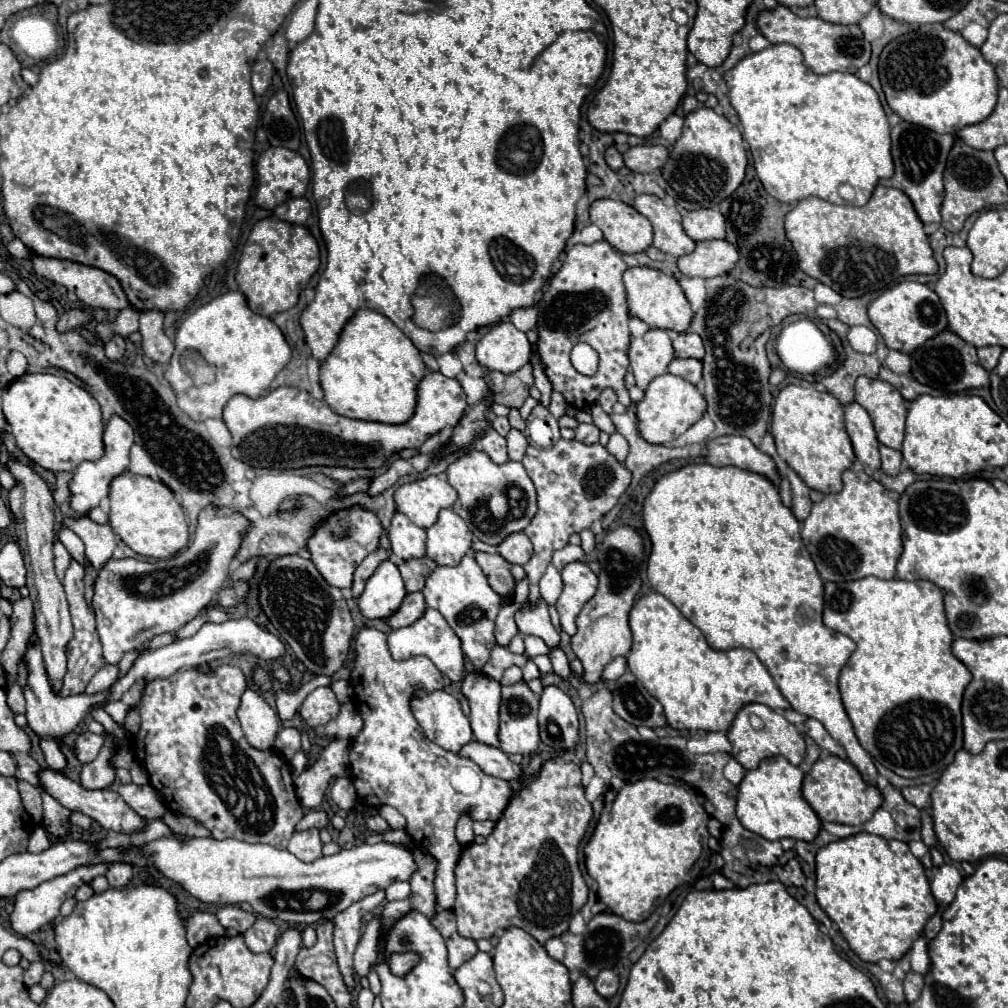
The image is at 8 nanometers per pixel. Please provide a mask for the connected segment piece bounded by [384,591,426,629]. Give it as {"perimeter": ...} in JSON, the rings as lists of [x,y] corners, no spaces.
{"perimeter":[[[420,591],[416,593],[408,593],[402,601],[402,605],[390,615],[386,617],[384,621],[392,627],[392,629],[400,629],[400,627],[406,627],[406,625],[412,625],[416,619],[422,617],[426,605],[424,605],[424,597]]]}

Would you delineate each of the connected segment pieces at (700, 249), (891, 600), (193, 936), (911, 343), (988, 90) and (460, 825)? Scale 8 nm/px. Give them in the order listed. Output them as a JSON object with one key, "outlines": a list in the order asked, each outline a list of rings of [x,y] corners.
{"outlines":[[[[706,239],[698,241],[694,251],[676,259],[676,265],[686,277],[718,277],[726,275],[732,265],[736,265],[738,253],[736,247],[724,239]]],[[[864,577],[858,581],[846,581],[846,583],[824,583],[824,625],[828,629],[834,629],[846,637],[850,637],[856,643],[856,651],[852,653],[852,657],[848,659],[848,663],[842,667],[840,677],[838,677],[838,687],[840,687],[840,695],[842,695],[842,703],[844,709],[854,725],[854,733],[860,741],[860,745],[884,767],[892,769],[896,775],[900,777],[922,777],[922,775],[930,775],[936,771],[944,771],[952,761],[956,751],[962,749],[962,713],[960,713],[960,701],[962,701],[962,693],[966,689],[966,685],[972,679],[972,673],[968,673],[966,665],[960,663],[954,655],[952,655],[952,631],[948,629],[946,623],[946,615],[944,615],[944,597],[942,591],[926,581],[926,579],[918,579],[918,581],[902,581],[902,579],[878,579],[878,577]]],[[[194,913],[186,921],[186,941],[192,949],[204,943],[208,937],[222,937],[226,929],[216,921],[212,913]]],[[[902,281],[892,289],[884,291],[868,305],[868,317],[884,337],[884,343],[890,349],[904,353],[912,353],[912,349],[920,347],[924,341],[928,341],[928,337],[934,337],[936,333],[944,331],[948,325],[936,293],[916,281]]],[[[924,25],[918,31],[906,33],[890,41],[880,53],[878,69],[880,69],[880,83],[890,109],[896,115],[900,115],[904,121],[926,127],[934,133],[954,135],[966,125],[984,121],[996,107],[998,81],[996,81],[994,67],[988,61],[984,61],[980,49],[968,45],[968,41],[964,41],[960,33],[950,29],[936,29],[934,25]]],[[[462,813],[458,823],[456,823],[456,839],[462,843],[462,845],[468,845],[474,841],[474,831],[472,831],[472,817],[470,813]]]]}

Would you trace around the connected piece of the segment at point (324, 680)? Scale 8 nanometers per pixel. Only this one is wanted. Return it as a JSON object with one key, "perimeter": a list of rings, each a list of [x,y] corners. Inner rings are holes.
{"perimeter":[[[314,677],[312,681],[304,683],[304,685],[300,687],[300,691],[296,691],[296,693],[288,693],[288,691],[274,691],[274,695],[276,695],[276,709],[278,709],[280,719],[282,719],[282,721],[284,721],[284,719],[292,719],[292,717],[294,717],[294,713],[298,711],[298,707],[302,705],[304,697],[306,697],[312,689],[316,689],[316,687],[330,685],[330,681],[332,681],[330,677]]]}

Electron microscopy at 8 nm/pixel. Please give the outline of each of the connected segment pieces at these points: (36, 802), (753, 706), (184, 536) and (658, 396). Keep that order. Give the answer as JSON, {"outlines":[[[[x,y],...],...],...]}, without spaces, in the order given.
{"outlines":[[[[18,781],[18,791],[24,803],[24,809],[32,815],[32,819],[36,823],[42,821],[42,797],[40,797],[40,789],[30,785],[28,781]]],[[[748,703],[744,705],[736,719],[732,721],[732,727],[726,733],[730,745],[732,745],[732,757],[744,767],[744,769],[756,769],[756,765],[772,755],[784,755],[792,765],[800,765],[806,753],[806,743],[802,735],[796,731],[792,723],[788,723],[780,713],[774,713],[774,709],[762,705],[762,703]]],[[[130,471],[120,473],[110,483],[110,527],[112,531],[138,555],[168,559],[188,543],[188,523],[182,507],[172,491],[160,481],[136,475]]],[[[664,373],[658,375],[646,389],[646,395],[636,405],[638,431],[648,443],[668,443],[686,433],[706,411],[706,401],[698,389],[682,377]]]]}

